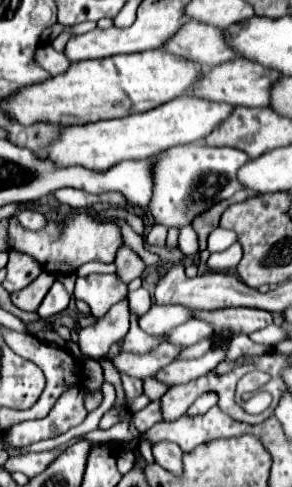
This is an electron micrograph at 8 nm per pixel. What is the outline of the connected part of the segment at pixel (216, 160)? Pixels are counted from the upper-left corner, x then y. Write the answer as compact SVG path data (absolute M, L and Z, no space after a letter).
M184 144L168 148L156 156L152 156L152 198L148 202L148 210L154 216L154 220L166 228L182 228L190 226L196 216L212 208L224 198L230 198L234 192L240 190L240 184L236 180L236 172L240 166L248 162L248 156L244 152L238 152L236 148L210 148L204 144Z

